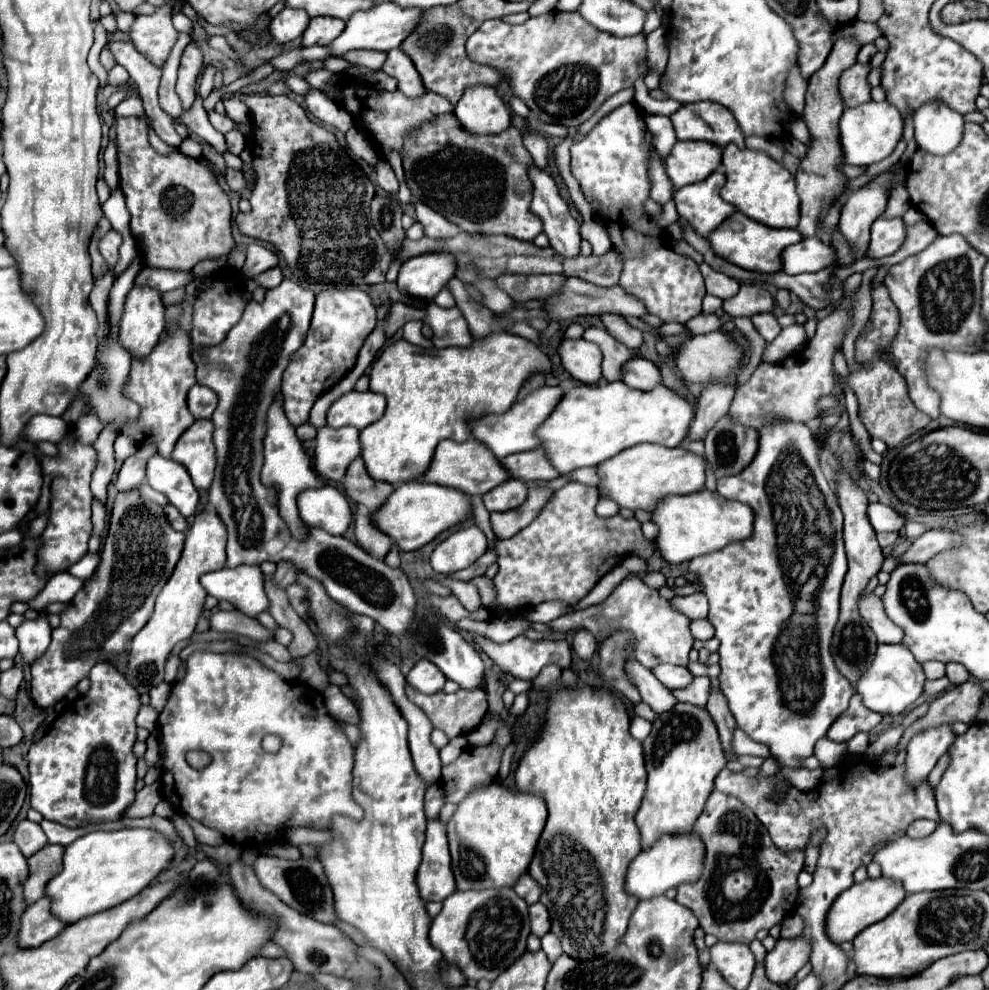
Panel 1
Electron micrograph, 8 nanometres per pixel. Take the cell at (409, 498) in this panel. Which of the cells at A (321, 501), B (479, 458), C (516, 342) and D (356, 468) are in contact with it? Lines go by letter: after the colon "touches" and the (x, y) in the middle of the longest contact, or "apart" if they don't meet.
A: apart
B: touches (446, 486)
C: touches (407, 481)
D: touches (383, 501)

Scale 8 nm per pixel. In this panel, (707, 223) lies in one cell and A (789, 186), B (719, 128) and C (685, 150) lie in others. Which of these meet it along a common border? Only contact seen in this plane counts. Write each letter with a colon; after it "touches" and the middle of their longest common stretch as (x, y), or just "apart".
A: touches (723, 187)
B: apart
C: touches (699, 180)

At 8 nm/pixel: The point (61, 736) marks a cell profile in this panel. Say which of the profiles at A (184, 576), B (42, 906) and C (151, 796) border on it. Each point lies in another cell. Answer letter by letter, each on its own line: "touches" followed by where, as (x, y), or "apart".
A: touches (131, 685)
B: apart
C: touches (129, 805)

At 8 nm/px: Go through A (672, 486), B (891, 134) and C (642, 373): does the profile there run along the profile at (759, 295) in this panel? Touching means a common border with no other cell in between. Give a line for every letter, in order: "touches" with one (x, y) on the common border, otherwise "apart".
A: apart
B: apart
C: apart

